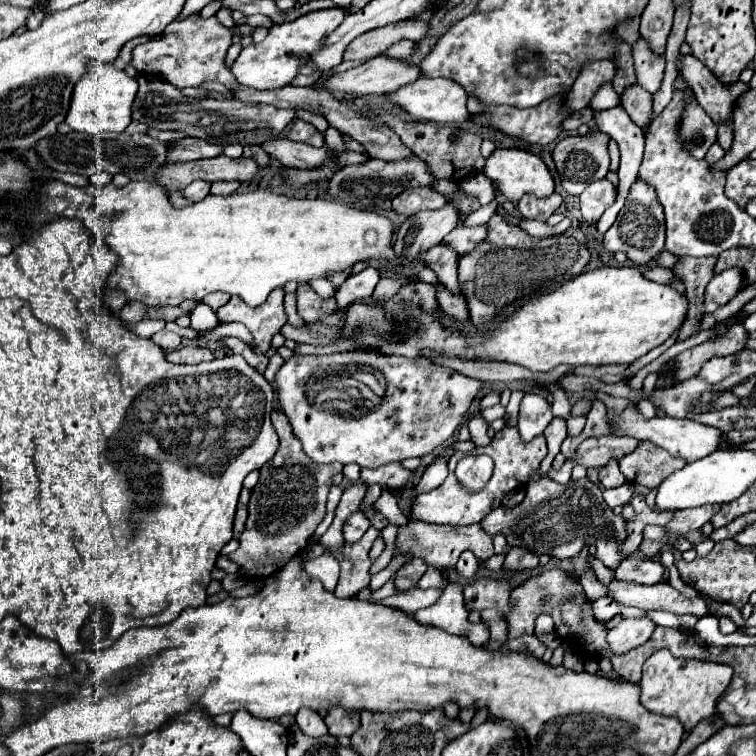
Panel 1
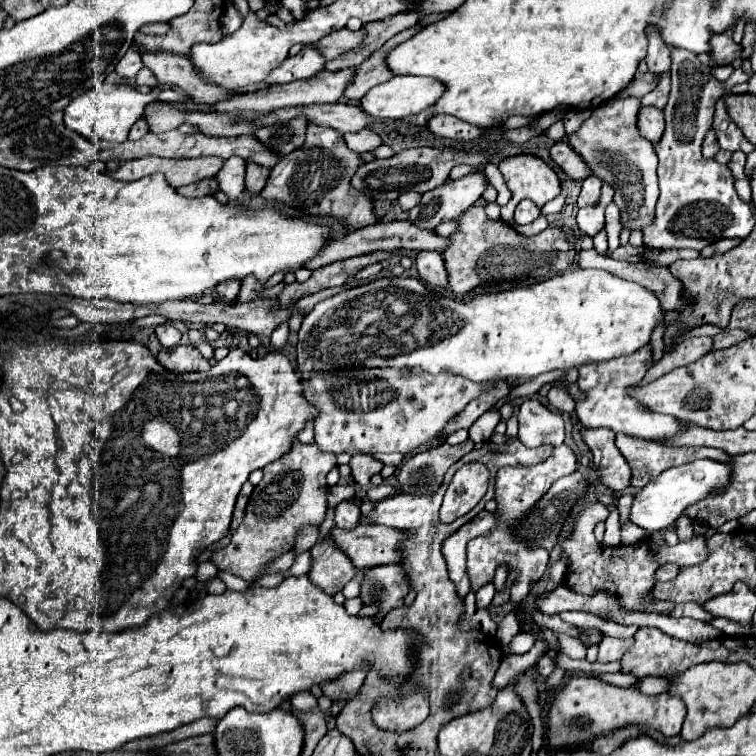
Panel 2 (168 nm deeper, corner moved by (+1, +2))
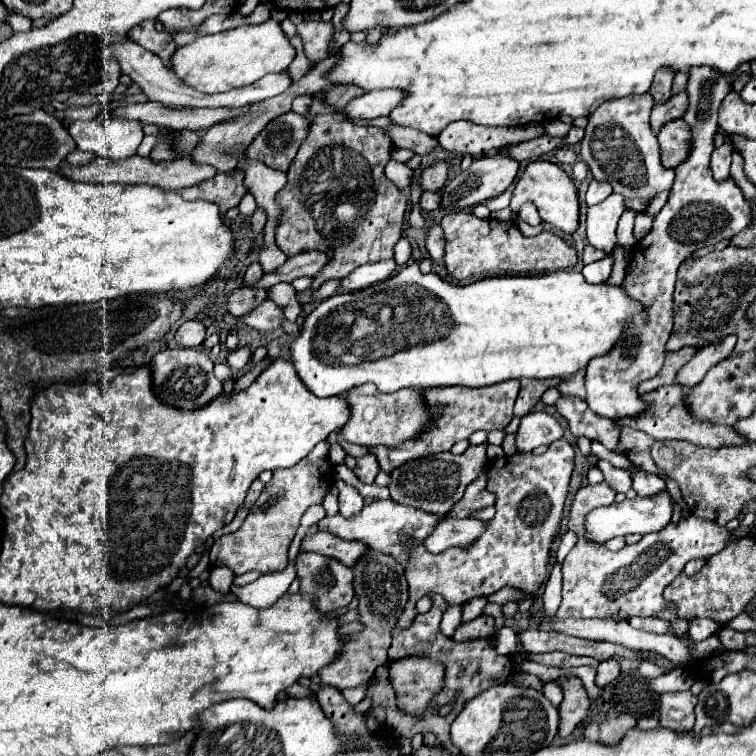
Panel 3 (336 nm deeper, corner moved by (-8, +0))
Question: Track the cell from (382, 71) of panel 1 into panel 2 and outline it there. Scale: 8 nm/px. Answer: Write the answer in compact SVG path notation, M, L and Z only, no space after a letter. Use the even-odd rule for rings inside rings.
M348 67L348 69L342 69L338 73L332 73L332 71L320 71L318 75L312 75L310 79L298 79L298 81L290 81L286 85L272 85L268 89L258 89L258 91L252 91L252 93L246 93L246 95L236 95L228 101L220 101L216 105L196 105L192 101L186 101L186 103L178 103L180 109L202 109L202 111L220 111L220 113L238 113L238 111L258 111L258 113L268 113L268 111L274 111L274 109L280 109L280 107L292 107L292 105L312 105L312 103L336 103L346 87L350 85L350 79L354 77L354 67Z

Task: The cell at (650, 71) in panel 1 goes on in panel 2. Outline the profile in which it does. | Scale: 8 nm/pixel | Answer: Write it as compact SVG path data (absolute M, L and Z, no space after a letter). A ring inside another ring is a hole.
M666 71L662 75L656 75L656 79L658 79L656 87L642 97L642 105L652 105L658 109L664 109L664 105L668 101L668 91L670 91L670 73Z

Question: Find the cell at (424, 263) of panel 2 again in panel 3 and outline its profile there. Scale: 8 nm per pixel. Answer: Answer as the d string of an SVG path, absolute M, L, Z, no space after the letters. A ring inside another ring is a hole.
M431 225L425 231L425 249L429 251L431 259L435 263L443 265L443 249L445 249L445 237L443 237L443 229L439 225Z

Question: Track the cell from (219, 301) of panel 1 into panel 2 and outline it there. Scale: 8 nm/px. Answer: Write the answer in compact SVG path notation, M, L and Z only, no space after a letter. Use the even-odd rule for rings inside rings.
M228 281L228 283L222 283L222 285L218 285L218 287L216 287L216 293L218 293L218 297L220 297L222 301L226 301L226 299L224 299L224 295L228 295L228 297L234 297L234 299L236 299L238 291L240 291L240 283L238 283L238 281Z

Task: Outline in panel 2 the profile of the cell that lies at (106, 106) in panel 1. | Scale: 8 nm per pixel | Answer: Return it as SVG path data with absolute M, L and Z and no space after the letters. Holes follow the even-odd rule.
M102 83L86 93L82 93L80 97L76 97L74 101L70 101L70 105L64 109L64 125L70 127L72 131L92 139L94 143L98 141L126 141L128 139L128 131L130 127L142 117L144 105L150 103L152 99L161 93L159 88L151 89L151 91L142 95L134 85L112 85L112 83Z

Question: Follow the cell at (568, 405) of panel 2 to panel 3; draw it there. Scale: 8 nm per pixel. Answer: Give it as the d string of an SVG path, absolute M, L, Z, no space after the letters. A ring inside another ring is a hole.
M585 369L563 379L557 389L561 395L577 395L577 397L585 399Z

